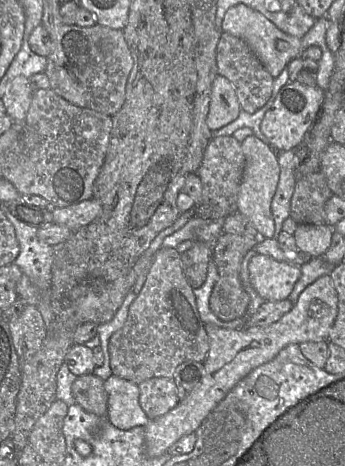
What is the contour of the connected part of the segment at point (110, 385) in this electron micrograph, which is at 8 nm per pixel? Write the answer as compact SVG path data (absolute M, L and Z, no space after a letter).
M112 375L104 381L108 395L108 418L119 429L145 427L150 419L140 404L139 385Z

